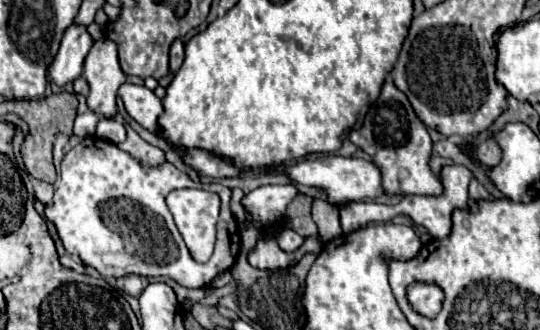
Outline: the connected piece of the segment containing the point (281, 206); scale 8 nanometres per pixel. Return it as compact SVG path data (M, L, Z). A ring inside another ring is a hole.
M262 185L244 197L246 209L254 217L256 227L264 227L266 223L276 221L286 213L290 201L298 195L296 185Z

